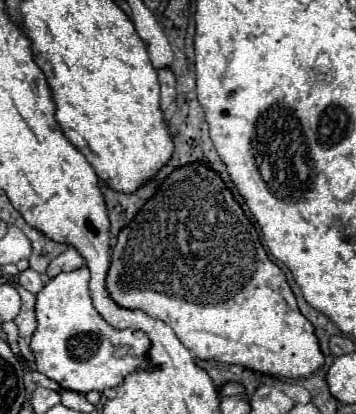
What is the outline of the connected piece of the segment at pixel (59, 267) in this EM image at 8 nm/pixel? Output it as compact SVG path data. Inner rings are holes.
M69 248L67 252L63 252L61 256L57 256L55 260L51 260L49 268L47 268L47 276L55 278L61 272L73 272L77 268L81 268L85 264L85 260L81 258L81 254L75 248Z

